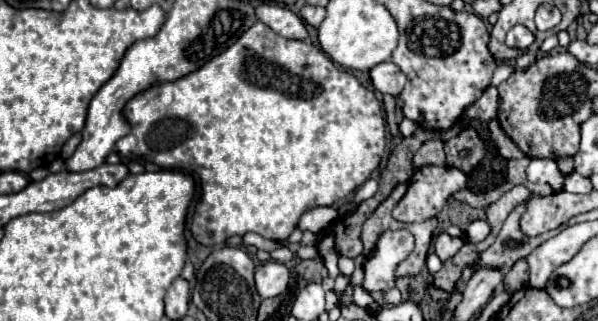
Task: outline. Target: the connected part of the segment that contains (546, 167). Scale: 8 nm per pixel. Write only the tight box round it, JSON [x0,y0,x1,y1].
[526,158,564,194]

